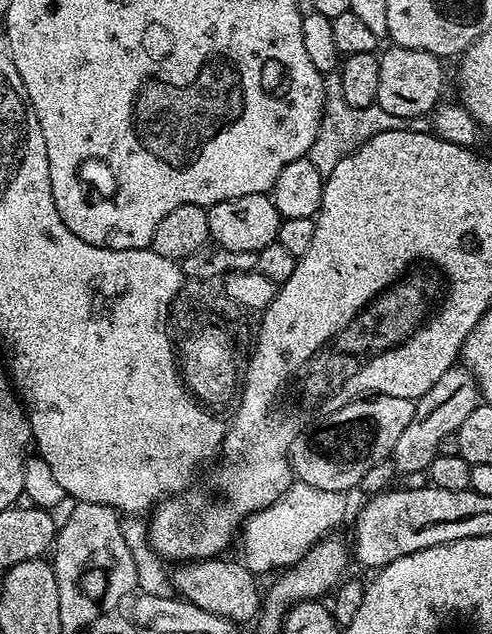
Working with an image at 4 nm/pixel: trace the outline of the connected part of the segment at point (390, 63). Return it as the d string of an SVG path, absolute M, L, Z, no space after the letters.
M389 46L386 54L378 57L380 87L376 87L376 105L385 115L426 117L434 113L442 97L443 62L428 51L412 51L412 47Z

